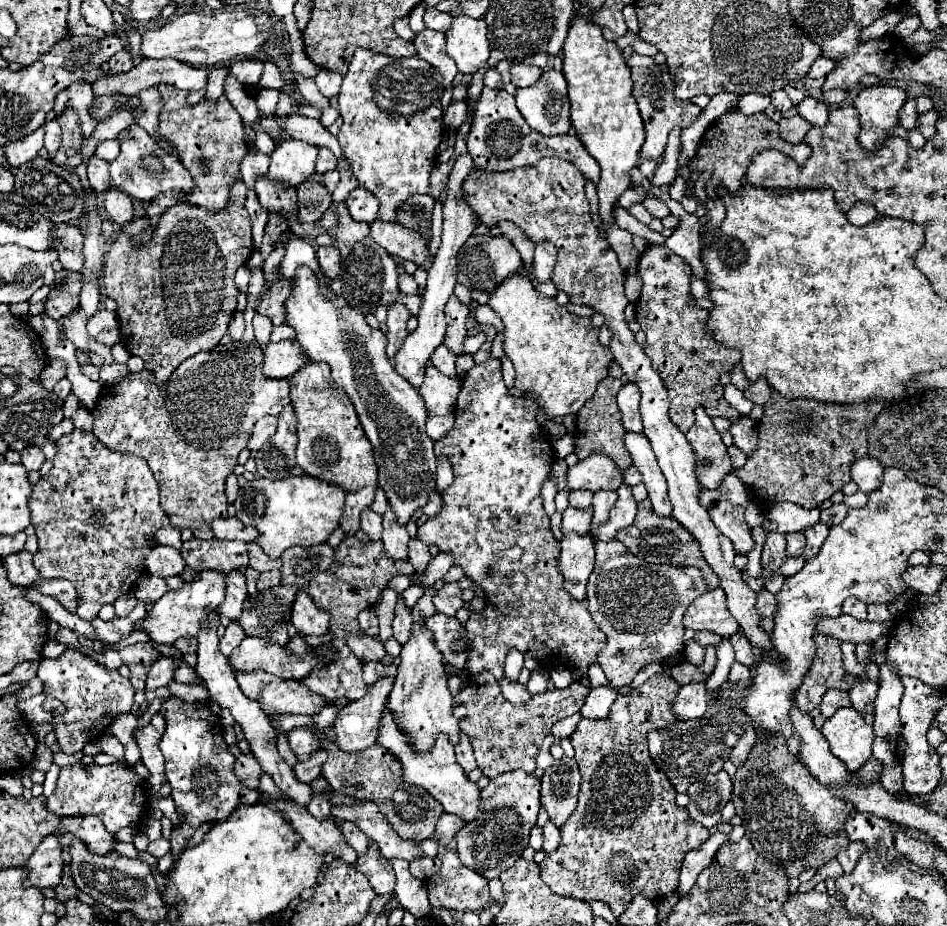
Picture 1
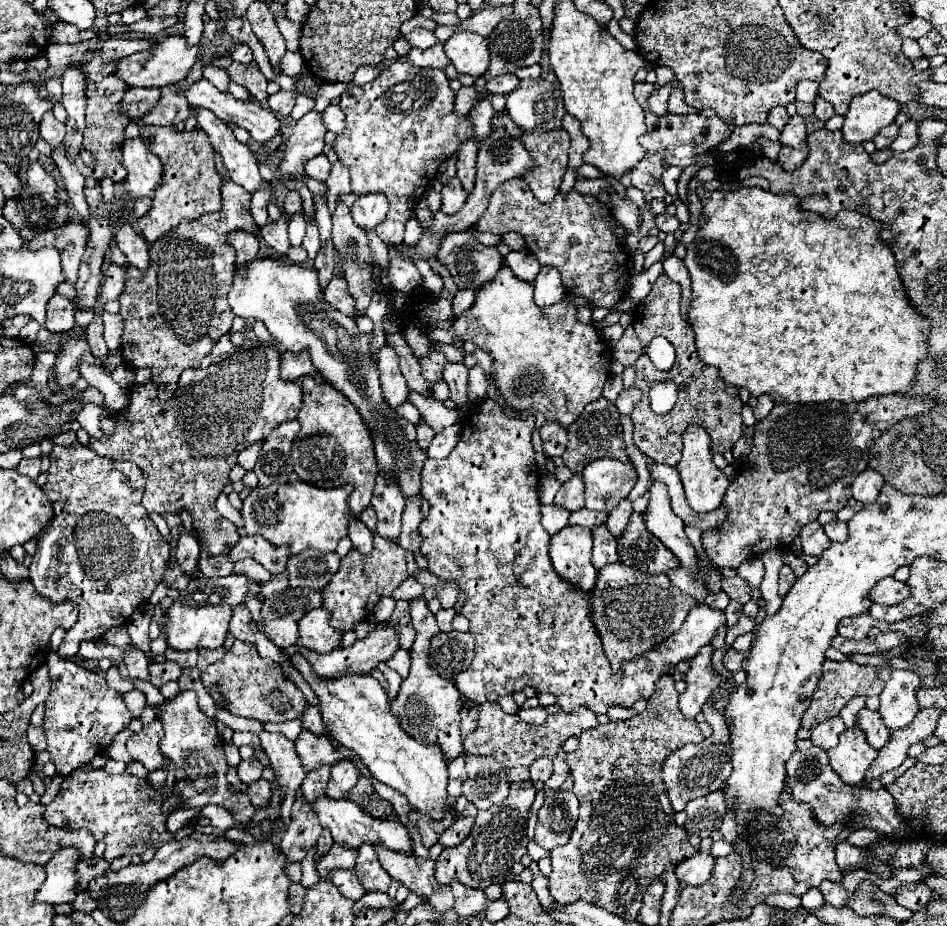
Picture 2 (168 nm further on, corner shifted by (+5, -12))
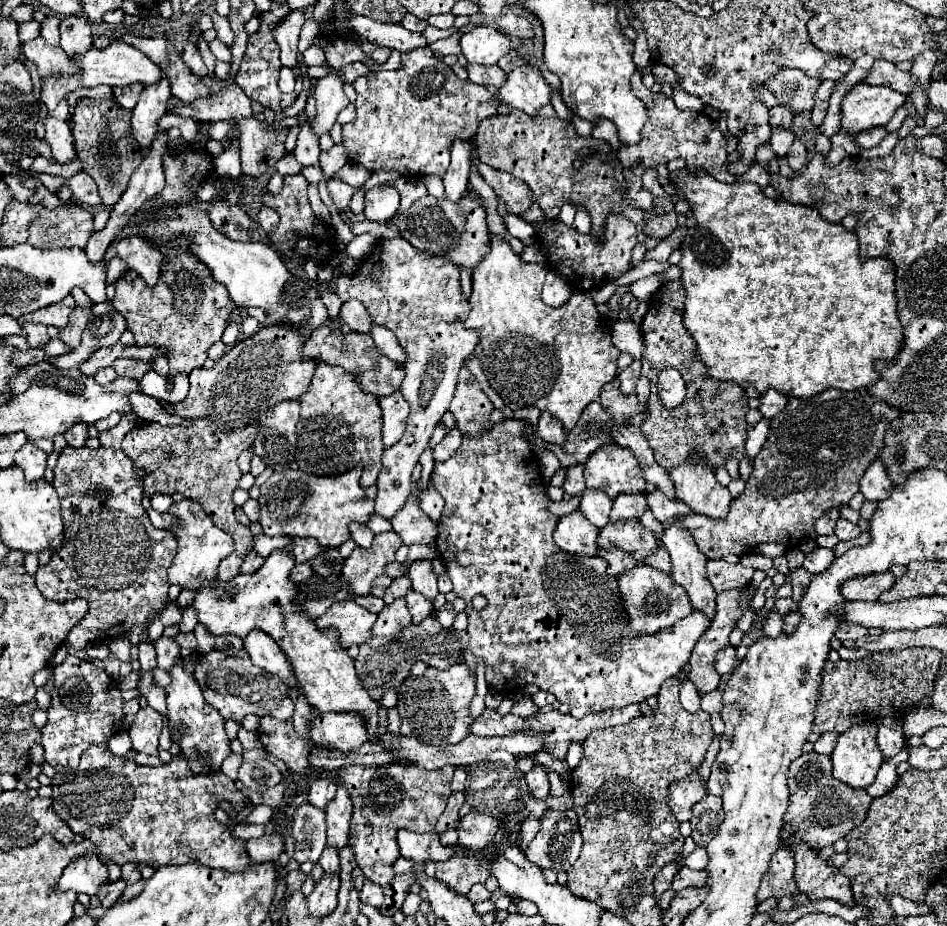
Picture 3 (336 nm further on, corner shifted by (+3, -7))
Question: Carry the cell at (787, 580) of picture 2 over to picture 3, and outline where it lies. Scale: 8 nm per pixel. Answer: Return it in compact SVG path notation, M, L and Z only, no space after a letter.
M802 567L792 569L790 571L790 581L792 581L792 599L798 601L798 597L802 597L802 593L806 591L806 585L810 583L810 573Z

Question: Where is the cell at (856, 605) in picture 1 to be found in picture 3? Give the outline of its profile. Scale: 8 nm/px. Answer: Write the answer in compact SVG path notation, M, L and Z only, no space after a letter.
M842 623L842 625L838 627L836 637L838 637L840 641L844 641L844 639L860 639L860 637L864 637L866 633L868 633L868 629L866 629L866 627L862 627L862 625Z

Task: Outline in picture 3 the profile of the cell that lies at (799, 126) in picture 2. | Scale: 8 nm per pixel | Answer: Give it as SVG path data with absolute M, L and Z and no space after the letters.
M778 127L778 129L772 129L772 137L770 137L770 145L774 149L774 153L778 157L786 155L788 149L792 147L794 143L794 131L792 129L784 129L784 127Z

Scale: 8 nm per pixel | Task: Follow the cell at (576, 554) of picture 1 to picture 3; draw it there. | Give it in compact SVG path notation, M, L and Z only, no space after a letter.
M572 511L570 515L564 515L554 531L554 541L556 545L570 555L596 555L598 553L598 545L596 545L596 537L598 537L598 527L590 525L590 521L586 521L582 517L582 513Z

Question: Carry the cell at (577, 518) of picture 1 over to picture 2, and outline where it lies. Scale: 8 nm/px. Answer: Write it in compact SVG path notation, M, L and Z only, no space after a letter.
M582 508L582 510L576 510L570 514L570 524L574 526L582 526L582 528L594 528L594 526L600 526L608 520L608 514L606 512L596 512L596 510L588 510L588 508Z

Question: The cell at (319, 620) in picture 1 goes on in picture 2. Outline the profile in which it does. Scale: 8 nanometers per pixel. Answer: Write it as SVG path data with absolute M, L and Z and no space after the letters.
M322 608L310 610L298 622L298 626L300 626L298 644L308 650L314 650L318 654L336 650L344 636L342 630L334 630L330 626L330 614L328 614L328 610L322 610Z

